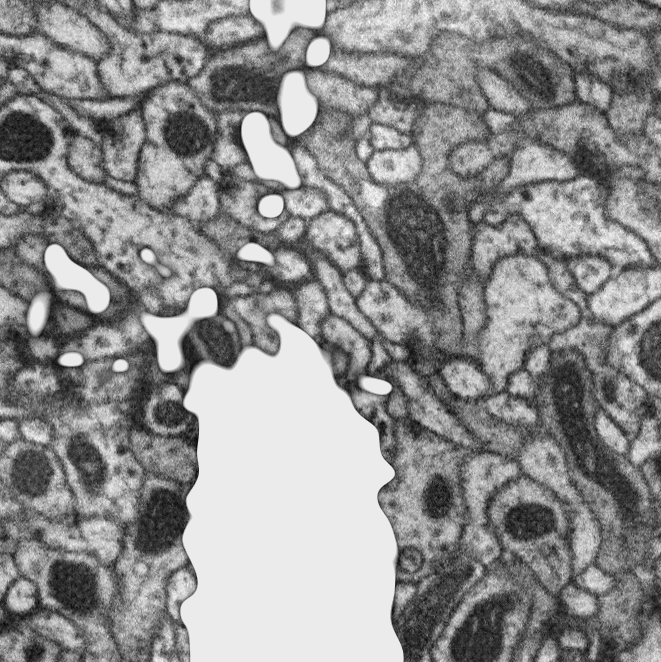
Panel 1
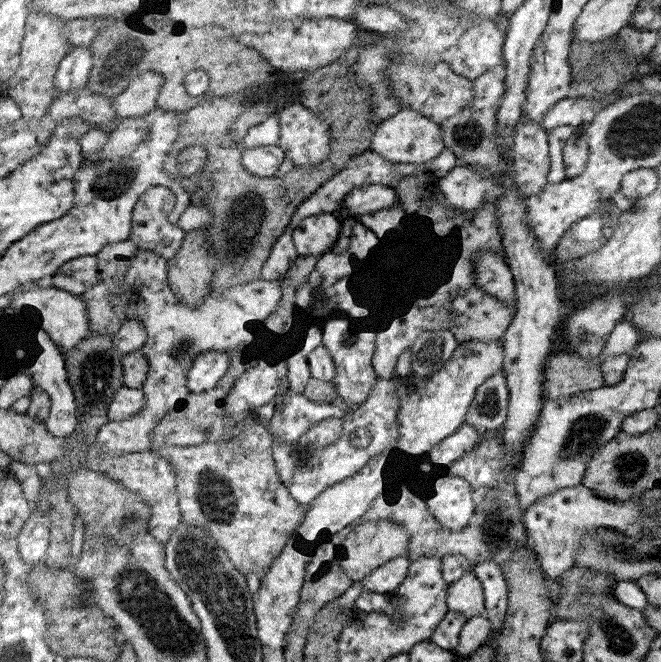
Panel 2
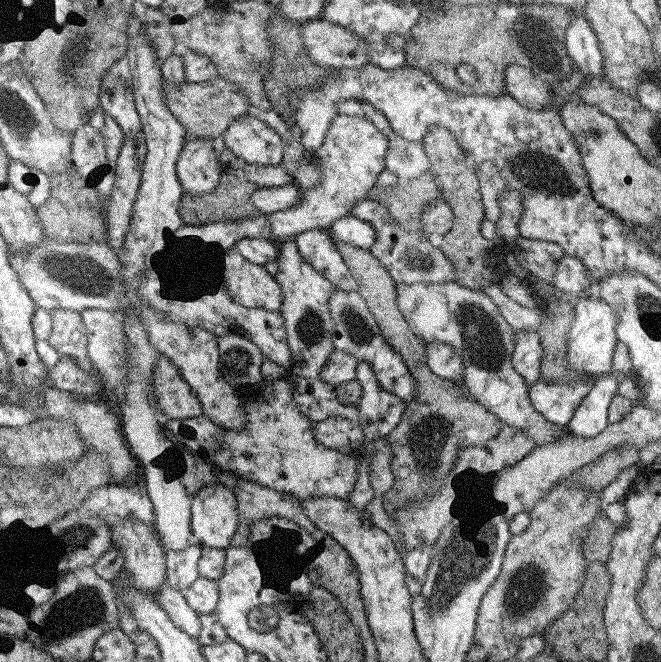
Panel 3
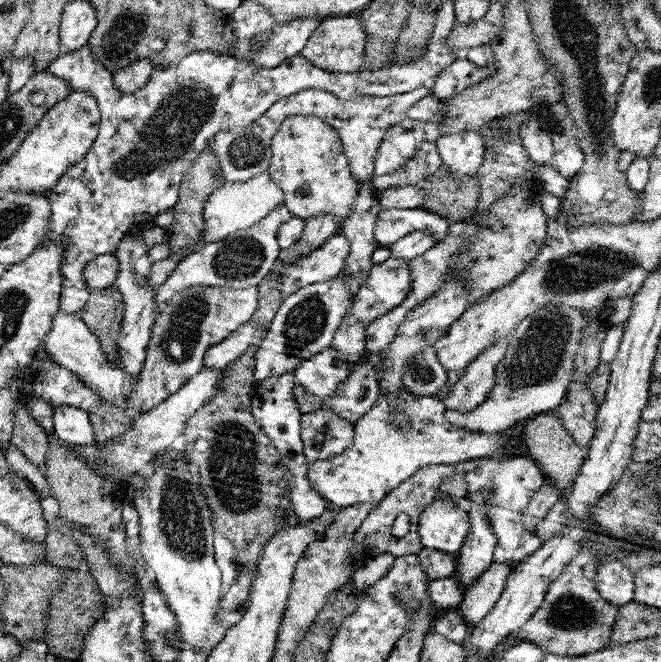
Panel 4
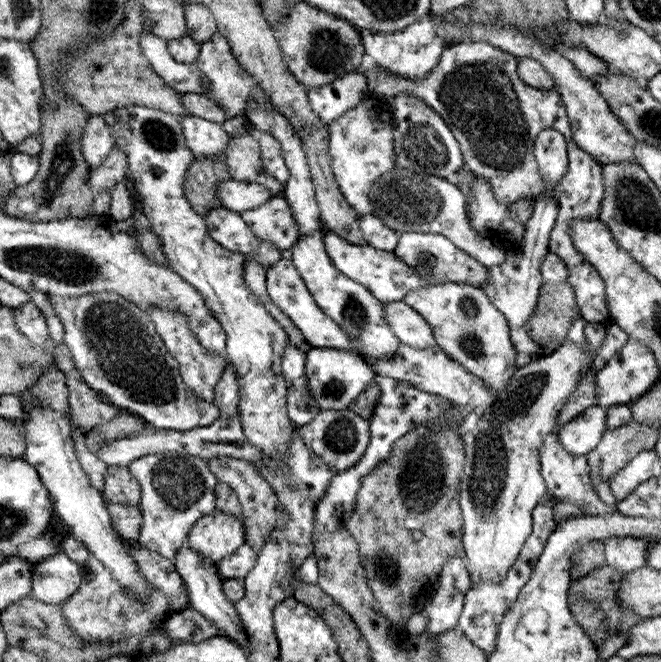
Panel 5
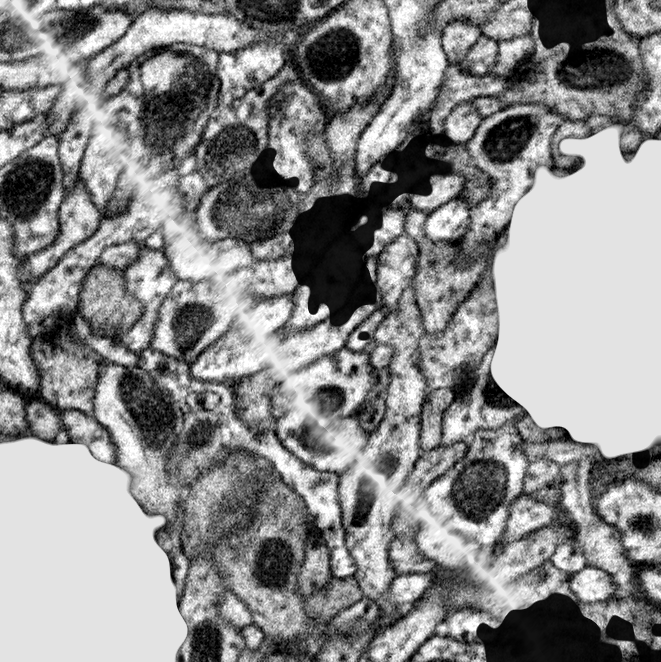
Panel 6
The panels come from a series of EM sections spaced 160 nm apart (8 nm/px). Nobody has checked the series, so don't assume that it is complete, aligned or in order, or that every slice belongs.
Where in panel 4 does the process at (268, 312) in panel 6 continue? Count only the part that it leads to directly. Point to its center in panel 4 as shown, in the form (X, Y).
(218, 356)

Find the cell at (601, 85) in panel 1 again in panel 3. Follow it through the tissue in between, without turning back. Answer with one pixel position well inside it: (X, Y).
(582, 43)

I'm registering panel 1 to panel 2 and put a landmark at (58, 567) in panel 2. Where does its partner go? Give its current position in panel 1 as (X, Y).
(602, 567)

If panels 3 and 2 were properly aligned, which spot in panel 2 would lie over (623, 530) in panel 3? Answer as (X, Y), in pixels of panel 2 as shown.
(37, 530)

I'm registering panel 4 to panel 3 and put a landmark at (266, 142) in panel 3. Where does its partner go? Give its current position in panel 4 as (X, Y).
(394, 142)

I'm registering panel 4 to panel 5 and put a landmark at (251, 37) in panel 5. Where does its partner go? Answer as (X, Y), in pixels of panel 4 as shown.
(409, 37)

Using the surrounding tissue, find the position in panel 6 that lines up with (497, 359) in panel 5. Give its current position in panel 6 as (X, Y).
(159, 355)

